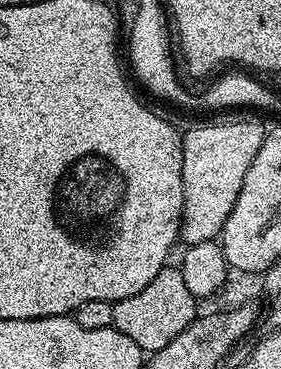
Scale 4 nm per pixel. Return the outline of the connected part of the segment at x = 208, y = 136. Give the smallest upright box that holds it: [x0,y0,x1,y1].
[179,120,265,245]

